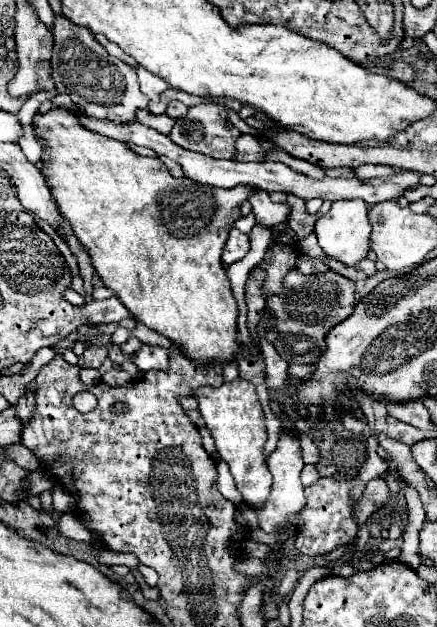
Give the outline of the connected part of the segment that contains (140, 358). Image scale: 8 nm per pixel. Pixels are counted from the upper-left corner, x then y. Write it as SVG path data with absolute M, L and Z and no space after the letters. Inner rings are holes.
M141 345L133 357L133 365L139 371L149 371L149 369L167 369L167 359L169 351L163 347L153 347L153 345Z

